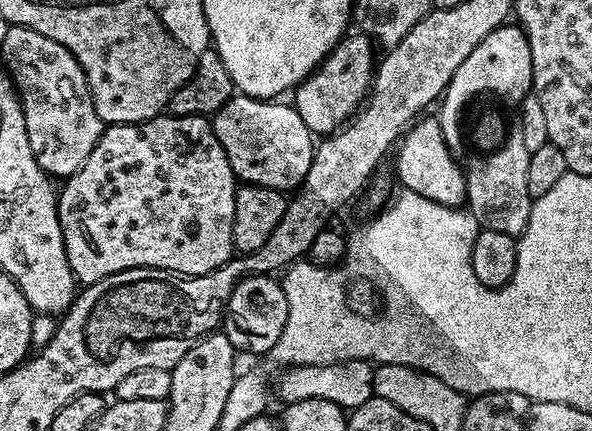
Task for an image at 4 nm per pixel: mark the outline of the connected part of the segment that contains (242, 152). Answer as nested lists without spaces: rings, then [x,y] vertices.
[[[239,93],[232,96],[222,109],[218,109],[211,116],[210,122],[214,129],[214,137],[218,137],[218,145],[226,153],[230,161],[230,169],[241,184],[253,183],[259,187],[269,187],[275,191],[291,192],[300,186],[300,182],[310,173],[310,161],[314,150],[314,136],[310,129],[306,129],[306,121],[298,117],[295,106],[291,102],[269,101],[255,99],[249,95]]]

